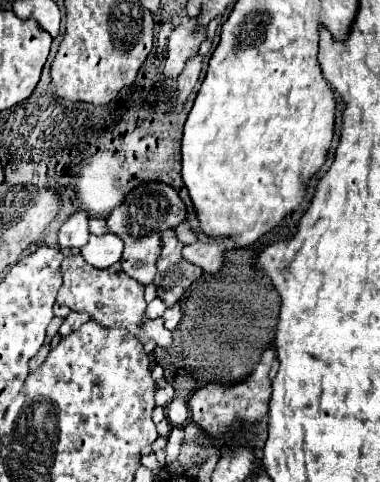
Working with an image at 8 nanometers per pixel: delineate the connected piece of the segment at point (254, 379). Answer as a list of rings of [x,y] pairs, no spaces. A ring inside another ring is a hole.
[[[266,349],[258,367],[254,369],[254,373],[234,385],[226,385],[226,383],[206,383],[204,387],[196,389],[190,399],[188,399],[188,407],[192,413],[192,421],[212,439],[220,441],[226,439],[232,425],[236,421],[240,421],[240,425],[256,425],[266,413],[268,413],[268,401],[270,401],[270,379],[268,379],[268,371],[270,365],[274,361],[276,353],[274,349]]]

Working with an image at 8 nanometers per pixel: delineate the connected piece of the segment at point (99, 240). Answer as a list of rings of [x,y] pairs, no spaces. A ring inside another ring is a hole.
[[[106,233],[106,235],[92,235],[88,243],[82,247],[82,257],[96,269],[106,269],[120,261],[124,251],[124,243],[118,235]]]

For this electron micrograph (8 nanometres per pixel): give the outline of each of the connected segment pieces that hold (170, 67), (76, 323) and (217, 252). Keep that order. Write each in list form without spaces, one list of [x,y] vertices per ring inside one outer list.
[[[194,19],[182,21],[182,25],[178,25],[172,31],[168,39],[168,59],[164,67],[164,79],[174,81],[184,71],[188,59],[198,53],[200,43],[206,39],[206,29],[200,29],[198,33],[192,31],[194,31]]]
[[[72,311],[72,313],[64,319],[64,323],[62,323],[62,327],[60,327],[60,337],[66,337],[68,333],[76,331],[76,329],[82,327],[88,319],[90,319],[90,317],[86,317],[86,313],[74,313],[74,311]]]
[[[196,241],[182,249],[182,257],[186,257],[186,261],[194,265],[200,265],[208,273],[216,273],[224,267],[224,243],[222,241],[210,241],[210,243]]]

